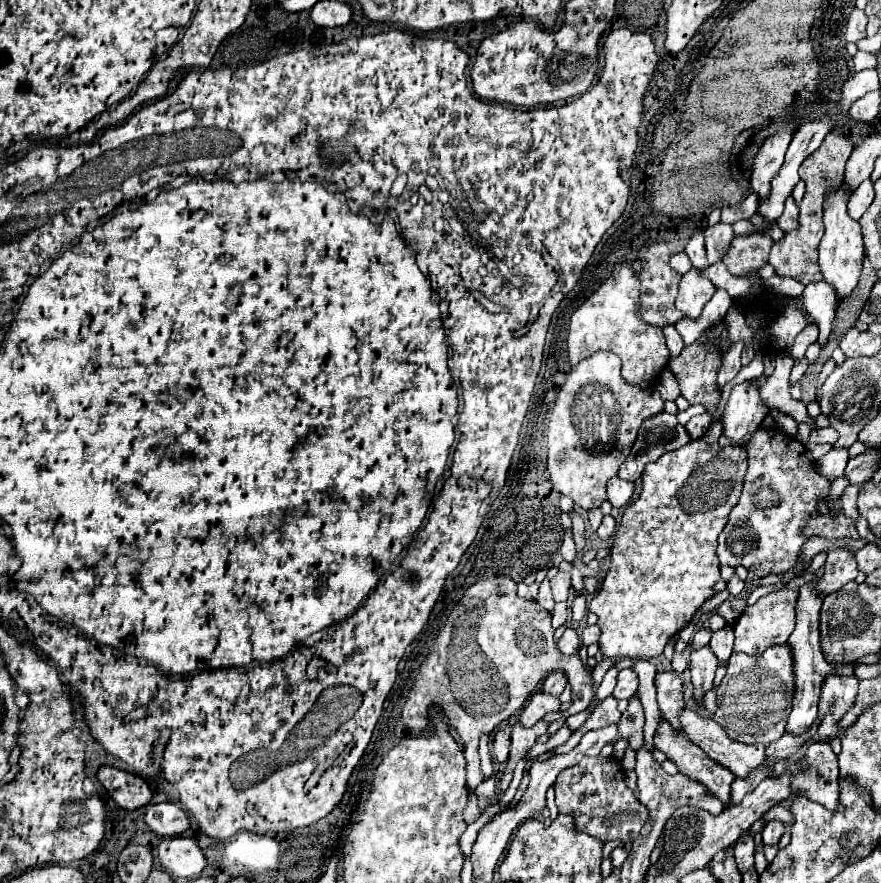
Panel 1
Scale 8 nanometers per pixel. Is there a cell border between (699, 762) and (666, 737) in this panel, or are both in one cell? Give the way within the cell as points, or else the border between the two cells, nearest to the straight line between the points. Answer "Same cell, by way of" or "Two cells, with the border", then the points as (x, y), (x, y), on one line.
Same cell, by way of (689, 766)

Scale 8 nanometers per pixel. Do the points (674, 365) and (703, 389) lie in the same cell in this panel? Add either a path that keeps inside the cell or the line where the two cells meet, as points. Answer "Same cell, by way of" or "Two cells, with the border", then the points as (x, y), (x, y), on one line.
Same cell, by way of (697, 371)

